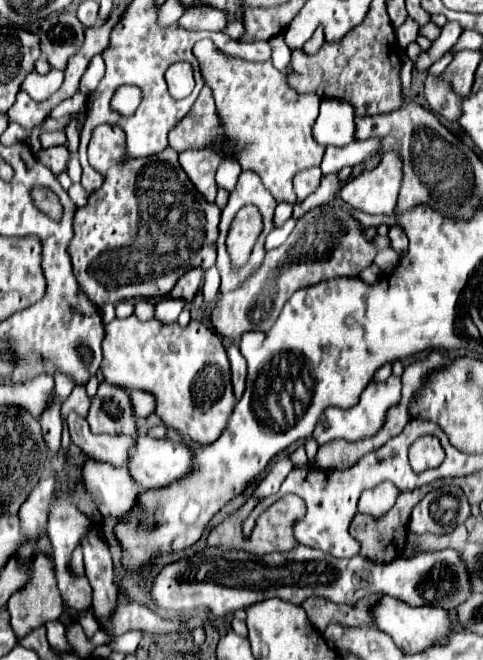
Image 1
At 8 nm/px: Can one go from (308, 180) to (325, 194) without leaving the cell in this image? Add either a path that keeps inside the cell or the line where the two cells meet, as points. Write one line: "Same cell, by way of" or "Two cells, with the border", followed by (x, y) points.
Two cells, with the border (297, 204), (302, 203), (311, 193), (316, 192), (316, 190), (319, 188), (319, 185), (321, 184), (322, 176)

